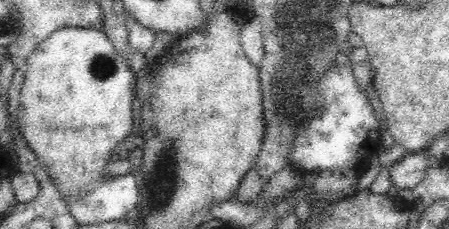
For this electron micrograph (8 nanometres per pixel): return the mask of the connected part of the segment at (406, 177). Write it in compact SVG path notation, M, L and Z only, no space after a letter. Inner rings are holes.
M425 152L406 153L402 159L399 159L392 165L389 165L392 185L397 188L415 188L427 172L427 159Z

